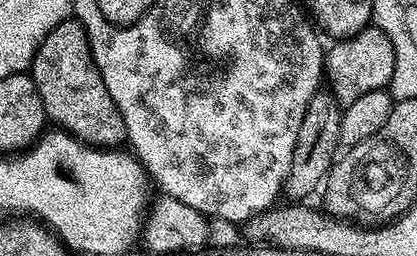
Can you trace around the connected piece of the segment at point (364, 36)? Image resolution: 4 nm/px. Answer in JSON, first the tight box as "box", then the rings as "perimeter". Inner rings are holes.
{"box":[323,25,395,108],"perimeter":[[[370,25],[348,39],[342,39],[332,45],[333,48],[325,51],[323,79],[326,84],[330,83],[328,86],[331,88],[331,94],[342,108],[363,97],[363,93],[388,88],[395,73],[395,49],[383,29]]]}

